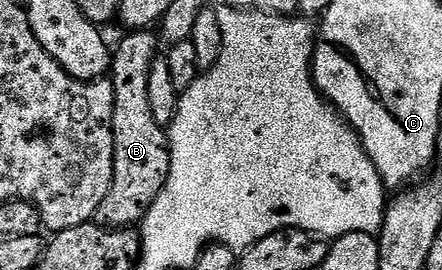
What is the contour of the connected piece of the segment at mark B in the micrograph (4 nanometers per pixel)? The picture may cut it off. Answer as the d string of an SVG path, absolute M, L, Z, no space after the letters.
M148 29L128 31L112 49L112 67L110 80L114 87L114 115L112 130L114 131L114 179L110 183L110 191L106 191L106 199L98 207L94 218L95 224L109 229L127 229L136 227L150 211L154 199L162 191L166 179L170 175L170 147L165 126L154 119L154 111L150 111L150 67L158 55L156 37Z

